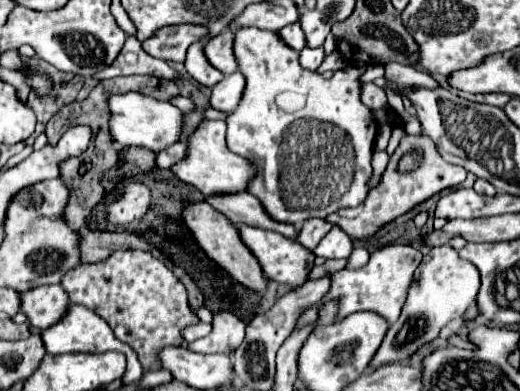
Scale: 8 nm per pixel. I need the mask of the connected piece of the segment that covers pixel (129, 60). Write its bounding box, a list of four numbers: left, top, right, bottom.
[92,37,181,81]

